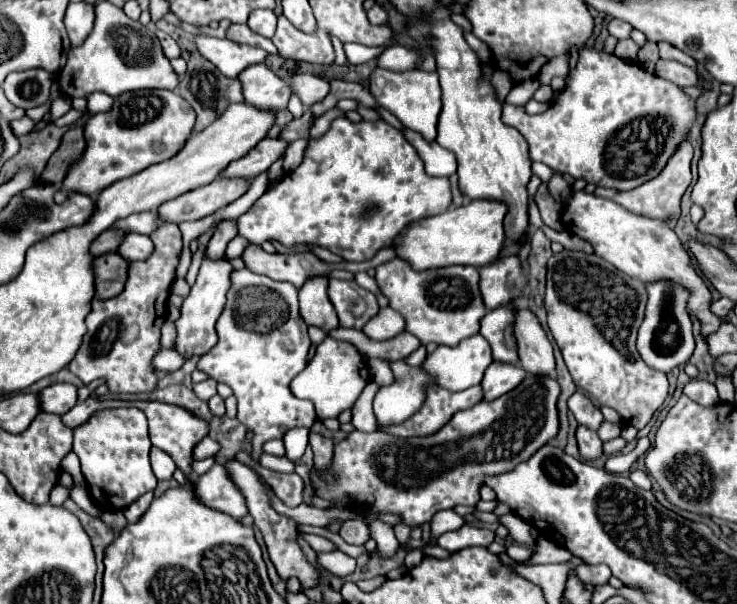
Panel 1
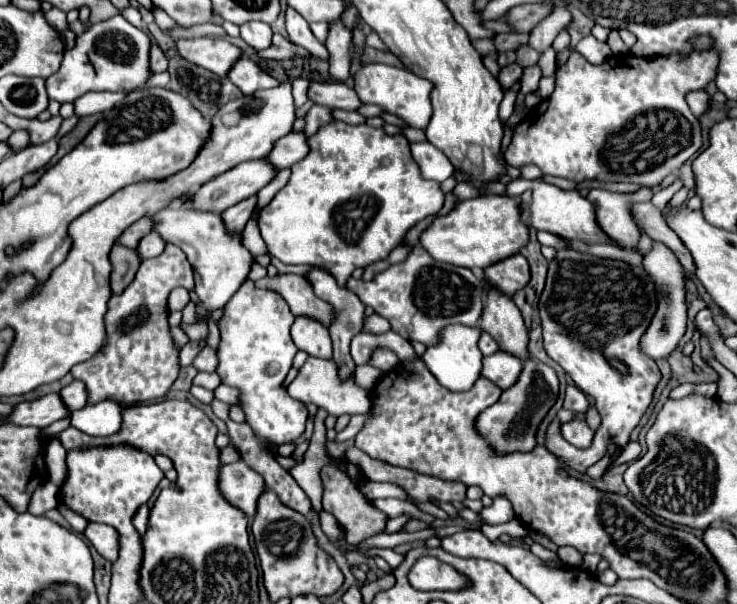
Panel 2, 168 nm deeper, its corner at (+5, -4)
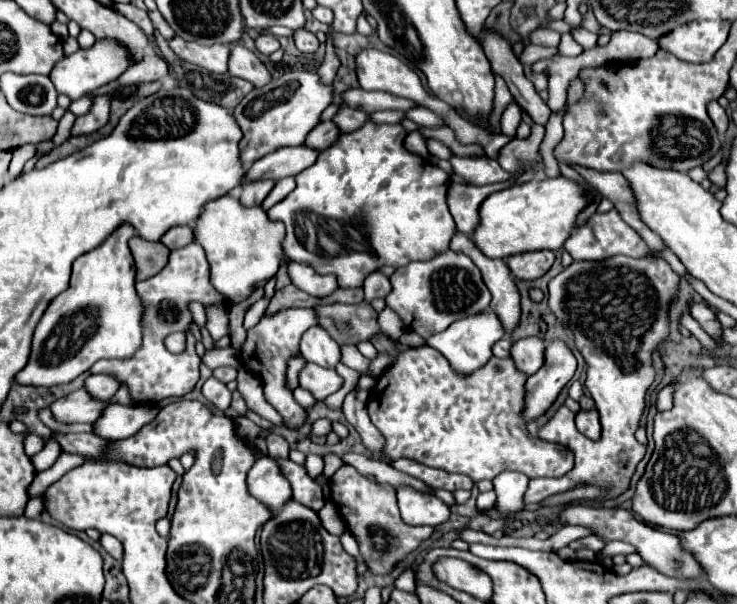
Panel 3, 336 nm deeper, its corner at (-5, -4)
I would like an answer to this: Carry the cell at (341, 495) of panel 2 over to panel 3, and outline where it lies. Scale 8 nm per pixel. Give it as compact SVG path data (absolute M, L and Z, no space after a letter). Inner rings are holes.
M344 464L332 478L330 478L330 498L336 504L338 512L342 514L348 530L356 538L360 546L360 554L366 560L368 568L374 574L386 574L392 566L402 560L406 554L416 550L422 540L426 540L434 528L432 526L410 526L404 524L400 518L400 510L396 504L396 492L388 484L372 484L364 478L354 466Z

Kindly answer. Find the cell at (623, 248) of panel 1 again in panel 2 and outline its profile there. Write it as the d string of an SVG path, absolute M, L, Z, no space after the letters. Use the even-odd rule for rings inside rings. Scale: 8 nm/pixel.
M512 180L506 184L506 194L514 196L514 190L528 190L528 188L532 190L532 206L530 206L532 228L552 232L552 234L558 234L562 238L576 238L576 240L582 240L586 244L590 244L590 242L610 244L608 238L604 238L600 226L596 224L594 206L586 198L582 198L576 190L566 192L566 190L560 190L552 184L540 182L540 180Z

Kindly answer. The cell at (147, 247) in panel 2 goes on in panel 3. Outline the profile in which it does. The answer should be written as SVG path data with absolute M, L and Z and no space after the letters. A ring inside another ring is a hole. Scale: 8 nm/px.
M174 226L160 238L160 242L164 246L168 246L168 250L178 250L178 248L190 244L192 240L194 240L194 236L192 236L190 226Z

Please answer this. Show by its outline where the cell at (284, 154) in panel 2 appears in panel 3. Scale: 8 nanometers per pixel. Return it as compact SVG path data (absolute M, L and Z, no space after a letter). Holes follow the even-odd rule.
M320 122L316 126L316 130L310 130L310 134L306 136L304 146L310 146L312 150L322 152L322 150L326 150L338 138L338 134L340 132L338 132L334 122Z

